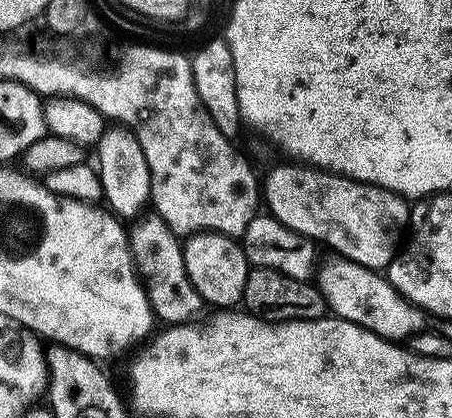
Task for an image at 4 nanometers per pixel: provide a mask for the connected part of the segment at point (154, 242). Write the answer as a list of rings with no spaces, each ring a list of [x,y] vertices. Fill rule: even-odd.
[[[145,213],[131,223],[128,247],[132,250],[132,264],[143,285],[144,295],[152,306],[152,313],[164,324],[188,324],[200,309],[206,306],[194,284],[188,279],[181,239],[164,223],[159,214]]]

